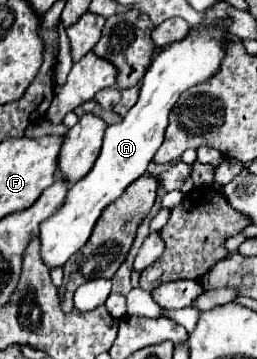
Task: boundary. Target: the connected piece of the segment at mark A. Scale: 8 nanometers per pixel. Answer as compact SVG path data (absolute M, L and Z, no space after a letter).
M197 27L197 29L191 29L185 41L167 45L153 59L153 63L149 65L143 77L141 95L135 107L129 109L129 113L119 125L107 127L103 149L93 169L81 181L71 185L63 205L39 227L41 257L49 269L63 267L67 259L87 243L101 211L111 201L121 197L127 185L131 185L135 179L145 175L149 161L153 159L155 151L163 143L163 133L167 127L171 107L177 103L183 91L187 91L189 87L201 81L207 81L219 71L219 65L223 61L223 45L225 45L223 27Z

